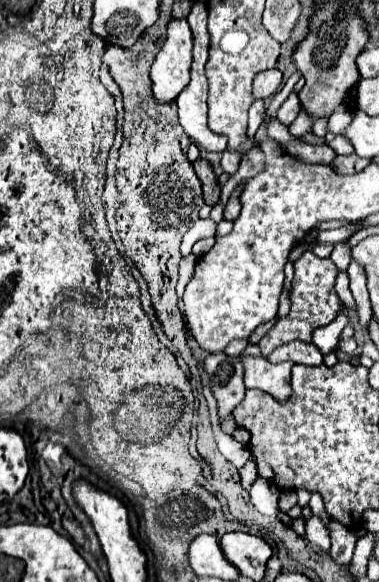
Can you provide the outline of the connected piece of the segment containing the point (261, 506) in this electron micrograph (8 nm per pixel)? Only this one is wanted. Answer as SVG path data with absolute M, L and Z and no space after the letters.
M258 478L250 490L250 502L254 504L254 508L270 518L278 516L278 496L280 490L264 478Z

